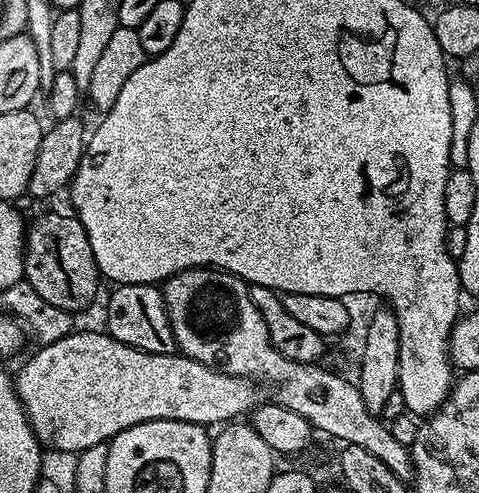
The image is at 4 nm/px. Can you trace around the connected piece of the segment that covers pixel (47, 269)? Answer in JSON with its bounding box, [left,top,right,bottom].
[24,211,100,313]

